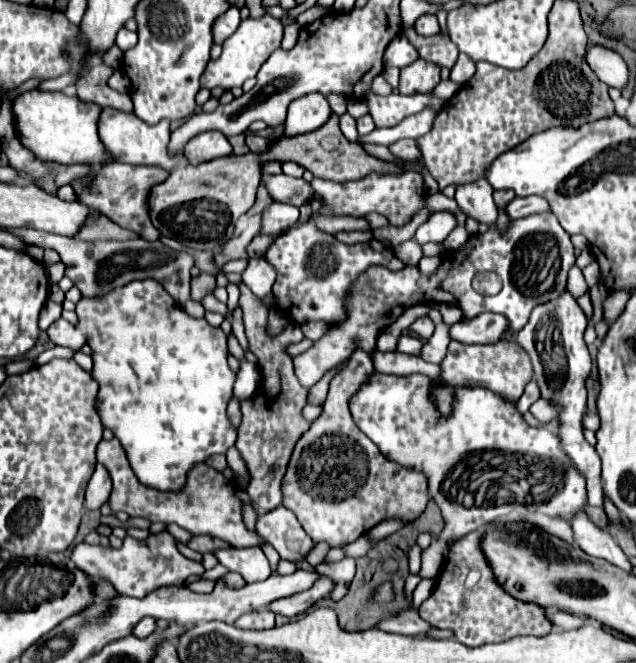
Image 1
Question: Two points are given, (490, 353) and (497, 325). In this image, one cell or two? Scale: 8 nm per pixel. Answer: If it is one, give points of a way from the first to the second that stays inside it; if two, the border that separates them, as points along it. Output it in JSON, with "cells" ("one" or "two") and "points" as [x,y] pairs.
{"cells":"two","points":[[452,339],[468,345],[494,344],[504,339]]}

